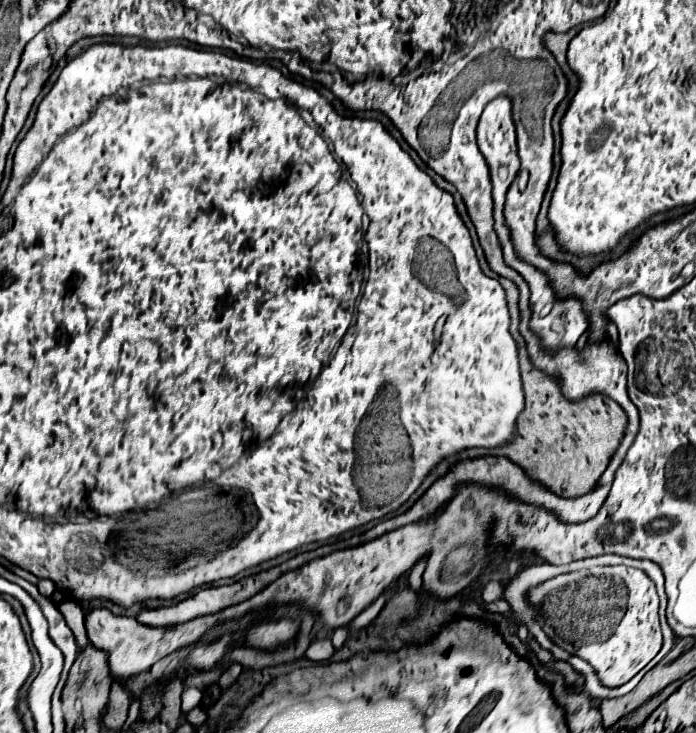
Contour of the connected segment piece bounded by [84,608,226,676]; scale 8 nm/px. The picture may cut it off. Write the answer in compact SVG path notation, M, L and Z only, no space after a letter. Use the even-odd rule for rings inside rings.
M96 608L84 616L84 626L92 646L108 654L110 672L114 676L132 676L136 672L148 670L154 662L168 656L170 652L202 638L208 630L218 626L222 620L226 620L222 614L208 614L208 616L198 616L194 620L188 620L184 624L176 624L172 628L152 628L140 624L136 618L116 616L106 608Z

